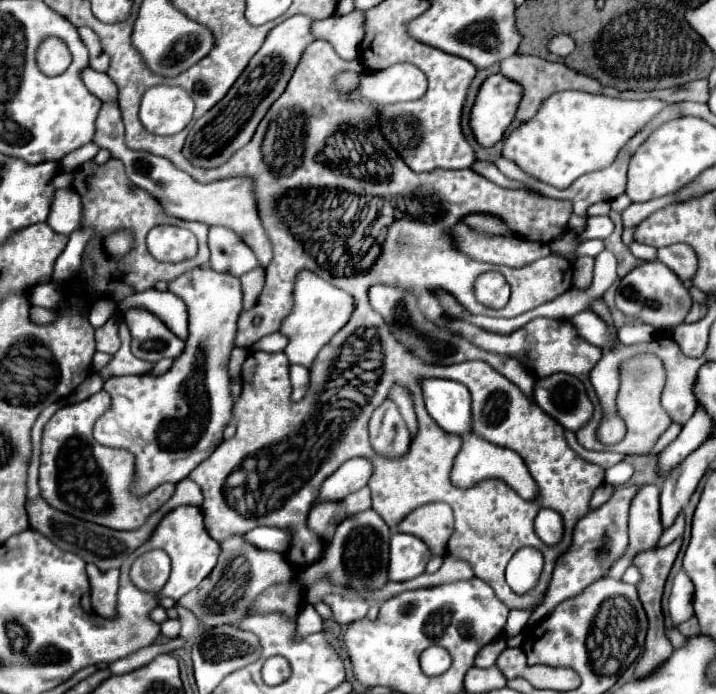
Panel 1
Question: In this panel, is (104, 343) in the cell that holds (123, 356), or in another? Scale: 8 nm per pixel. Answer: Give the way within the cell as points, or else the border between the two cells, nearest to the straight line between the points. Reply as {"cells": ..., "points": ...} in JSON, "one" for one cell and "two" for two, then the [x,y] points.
{"cells":"two","points":[[113,356],[121,346],[121,340],[118,336],[118,328],[119,325],[122,322],[124,322]]}

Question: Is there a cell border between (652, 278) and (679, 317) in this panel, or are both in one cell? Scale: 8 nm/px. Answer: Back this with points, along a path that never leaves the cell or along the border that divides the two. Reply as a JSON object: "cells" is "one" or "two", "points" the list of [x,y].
{"cells":"one","points":[[664,300]]}

